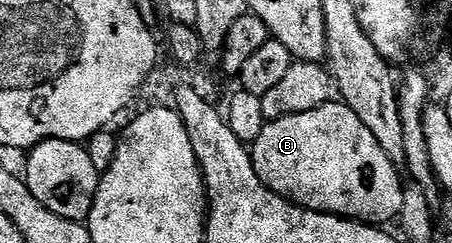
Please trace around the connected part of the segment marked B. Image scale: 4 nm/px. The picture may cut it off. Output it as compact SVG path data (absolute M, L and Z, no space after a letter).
M332 101L313 109L309 113L297 113L293 117L270 120L261 129L261 137L257 137L257 141L250 144L249 150L253 165L257 169L257 177L261 177L263 184L282 199L296 203L298 207L304 207L307 211L320 211L323 215L338 215L340 219L354 219L368 225L387 225L383 223L389 222L390 219L392 221L398 220L405 190L405 184L399 180L400 168L387 156L385 149L381 149L381 145L377 145L377 137L373 137L373 133L369 133L369 129L365 129L361 117L357 117L357 113L346 102Z

